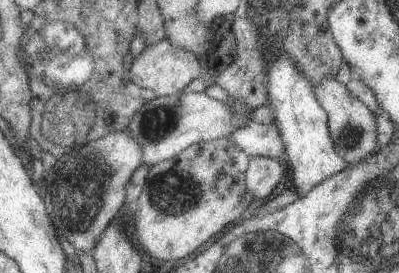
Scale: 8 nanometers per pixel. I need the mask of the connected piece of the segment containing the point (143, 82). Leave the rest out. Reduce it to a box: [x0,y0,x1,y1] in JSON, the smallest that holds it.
[129,36,201,96]

